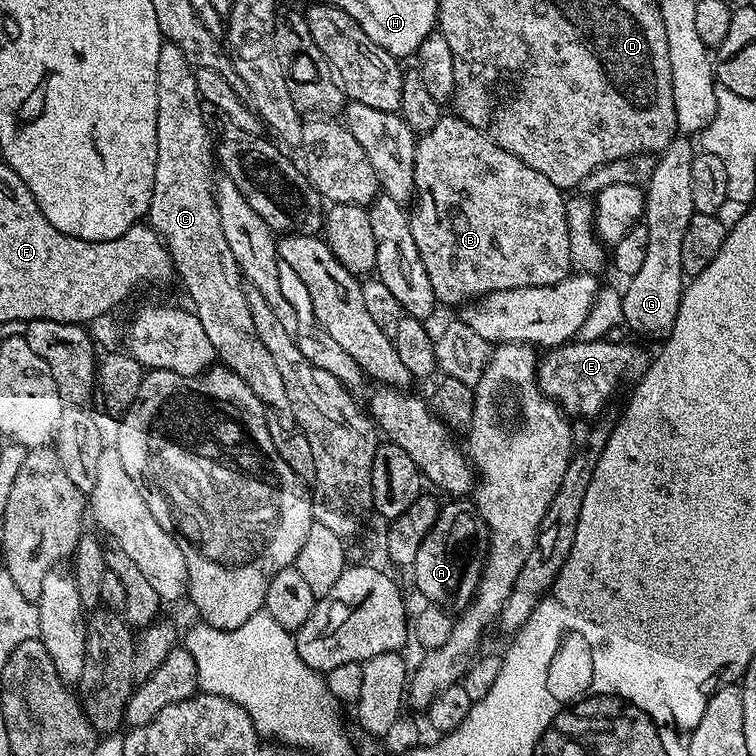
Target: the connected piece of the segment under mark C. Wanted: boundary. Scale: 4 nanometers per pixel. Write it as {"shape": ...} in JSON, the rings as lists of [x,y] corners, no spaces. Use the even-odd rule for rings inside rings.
{"shape":[[[161,43],[158,54],[158,162],[154,166],[154,190],[146,220],[168,248],[175,275],[184,279],[184,288],[192,299],[191,307],[213,343],[219,363],[241,376],[265,409],[284,410],[288,408],[288,395],[282,374],[278,374],[270,350],[266,350],[256,337],[241,271],[219,225],[213,192],[214,175],[208,165],[214,160],[214,136],[204,125],[203,111],[196,74],[192,64],[186,62],[186,54],[182,54],[178,46]]]}

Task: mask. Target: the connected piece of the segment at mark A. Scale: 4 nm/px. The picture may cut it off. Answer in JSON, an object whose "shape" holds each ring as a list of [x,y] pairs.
{"shape":[[[452,498],[447,502],[449,504],[445,503],[440,509],[438,522],[430,526],[430,534],[426,534],[422,546],[418,549],[418,558],[414,558],[410,575],[416,579],[417,590],[425,596],[424,600],[429,605],[436,605],[452,614],[460,614],[476,596],[476,587],[488,557],[488,527],[471,499]]]}

